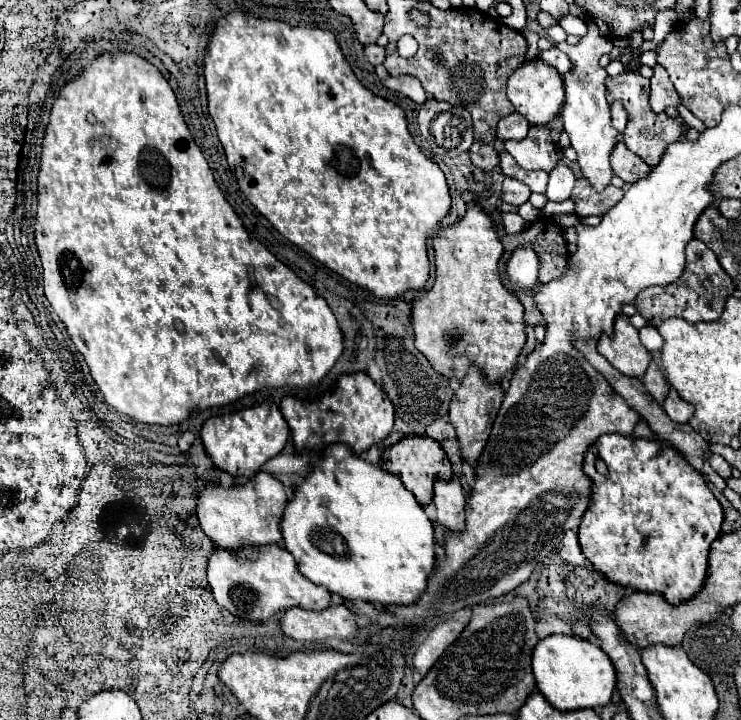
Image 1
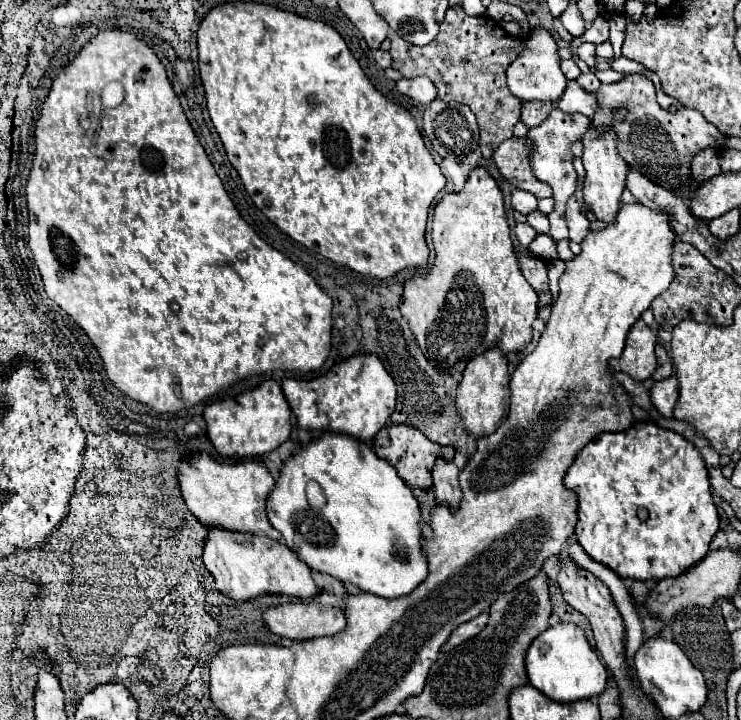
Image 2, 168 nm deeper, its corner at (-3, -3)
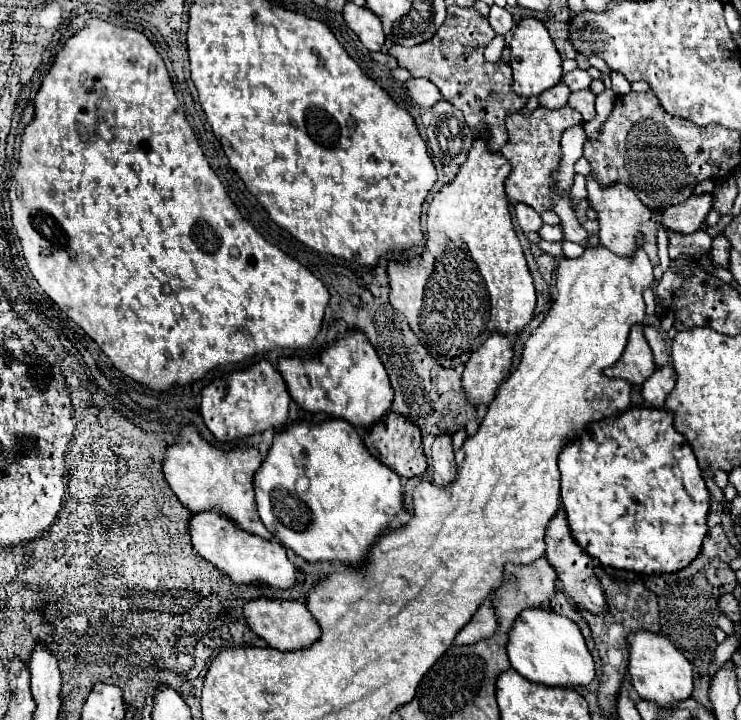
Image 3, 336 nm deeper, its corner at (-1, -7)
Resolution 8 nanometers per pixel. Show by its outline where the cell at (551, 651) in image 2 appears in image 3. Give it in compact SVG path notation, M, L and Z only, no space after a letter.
M522 611L510 631L510 643L506 645L506 649L512 667L530 683L540 683L546 687L586 687L596 677L594 659L578 625L572 619L552 611Z

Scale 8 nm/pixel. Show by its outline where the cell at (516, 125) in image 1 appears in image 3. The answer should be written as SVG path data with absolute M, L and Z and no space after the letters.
M558 83L556 87L552 87L552 89L548 89L544 95L540 95L540 107L560 109L560 107L566 105L568 95L570 95L570 89L568 89L564 83Z

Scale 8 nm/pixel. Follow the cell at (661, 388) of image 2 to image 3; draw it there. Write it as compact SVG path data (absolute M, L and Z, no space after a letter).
M672 365L660 367L642 385L642 397L646 399L646 403L650 407L662 409L664 407L664 399L670 395L670 391L674 389L674 385L676 385L676 373L674 373Z

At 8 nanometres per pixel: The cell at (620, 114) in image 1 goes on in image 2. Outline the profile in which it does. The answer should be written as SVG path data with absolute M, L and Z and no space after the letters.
M568 81L566 91L560 97L560 101L556 103L556 107L566 113L582 113L586 117L592 117L598 103L595 94L584 91L576 81Z

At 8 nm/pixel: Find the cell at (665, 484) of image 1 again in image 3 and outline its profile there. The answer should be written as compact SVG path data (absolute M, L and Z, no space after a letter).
M630 407L620 417L610 417L610 419L604 419L600 423L592 423L584 431L584 435L580 439L576 439L574 443L564 447L564 451L560 453L560 459L558 459L558 467L560 467L560 475L562 475L562 493L560 495L562 495L562 505L564 505L564 511L566 511L570 531L574 535L574 541L592 559L598 559L606 567L634 571L634 573L642 573L642 575L652 575L652 573L674 573L678 569L684 569L700 553L702 541L708 535L706 517L708 517L710 493L708 493L708 489L704 485L702 469L700 469L698 461L696 461L696 455L694 455L690 443L686 443L686 439L672 425L672 413L670 411L666 411L666 409L650 409L650 407Z

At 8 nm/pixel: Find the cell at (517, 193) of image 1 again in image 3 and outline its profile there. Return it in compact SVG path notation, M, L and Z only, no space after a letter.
M518 203L514 211L516 211L516 219L518 219L518 225L522 227L522 231L538 231L542 227L540 215L530 205Z

